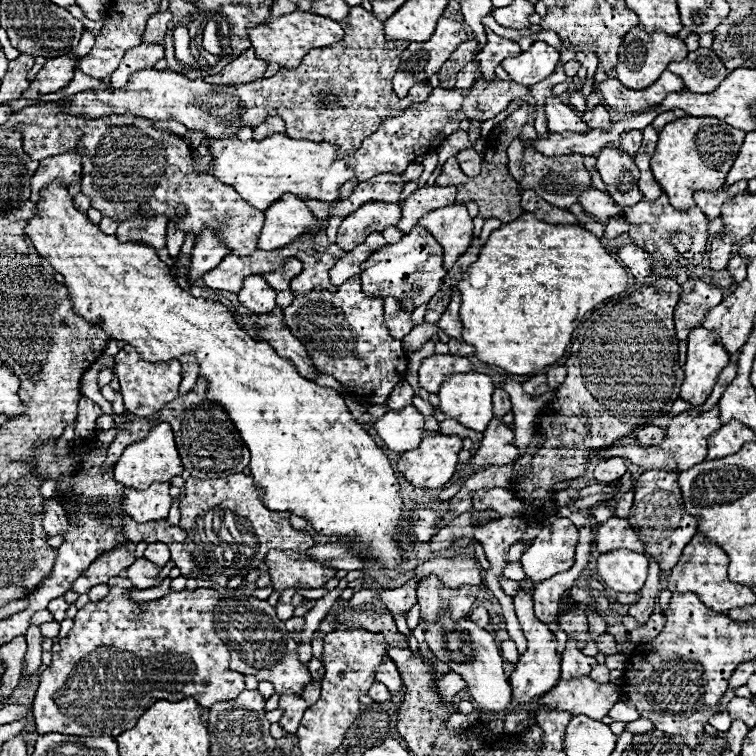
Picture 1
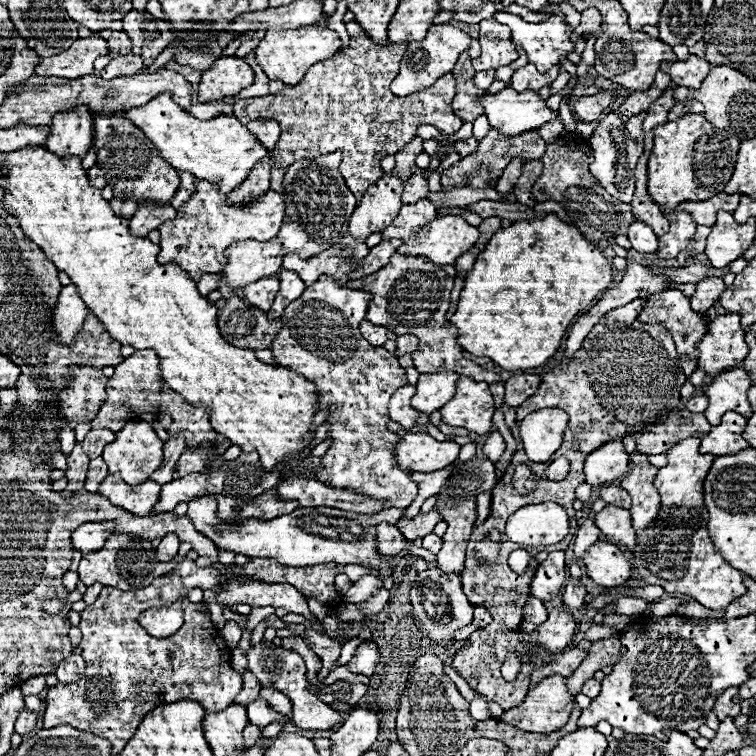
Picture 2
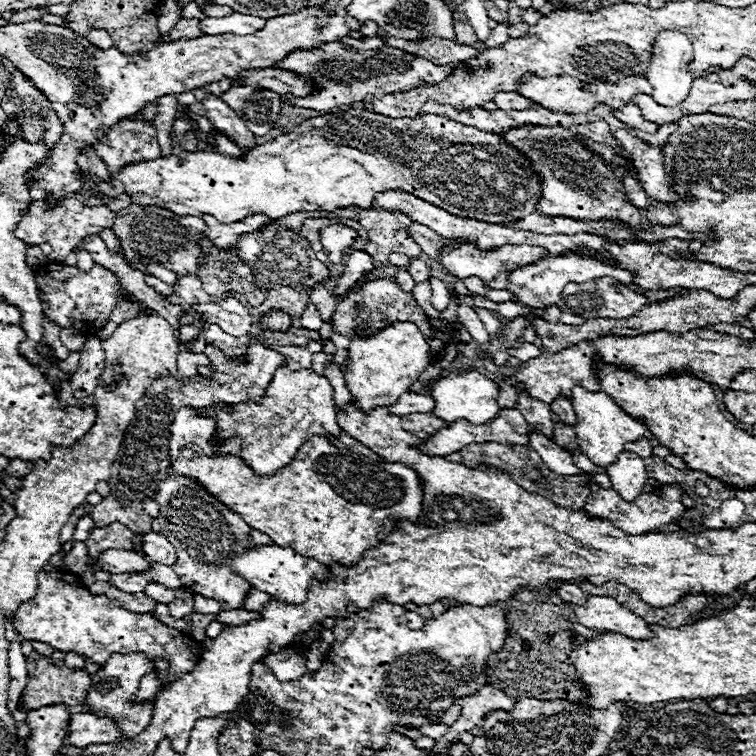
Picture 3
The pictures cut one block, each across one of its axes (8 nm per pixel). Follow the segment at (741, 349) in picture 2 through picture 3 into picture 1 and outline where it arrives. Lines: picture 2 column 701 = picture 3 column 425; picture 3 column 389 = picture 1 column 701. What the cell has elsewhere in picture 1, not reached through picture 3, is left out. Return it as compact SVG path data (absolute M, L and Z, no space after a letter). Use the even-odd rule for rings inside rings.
M694 328L688 336L680 398L692 406L702 406L702 402L710 396L718 374L728 364L728 352L716 342L716 334L710 334L706 328Z

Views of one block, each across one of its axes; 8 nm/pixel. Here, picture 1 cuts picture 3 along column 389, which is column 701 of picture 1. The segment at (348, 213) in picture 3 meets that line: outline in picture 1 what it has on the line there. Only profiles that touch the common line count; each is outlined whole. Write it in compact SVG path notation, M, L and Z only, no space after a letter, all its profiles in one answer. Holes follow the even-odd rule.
M662 194L656 202L638 202L636 206L630 206L630 208L626 208L624 210L624 218L626 218L626 222L630 222L630 230L628 230L628 236L634 240L634 244L636 246L640 246L640 248L648 248L648 252L654 256L654 258L658 258L660 256L660 246L656 246L656 244L652 244L652 246L648 246L646 244L646 240L644 240L644 230L646 230L646 224L650 224L650 226L654 226L654 230L658 232L658 234L670 234L670 232L686 232L686 234L690 234L692 236L692 246L690 246L690 254L700 254L700 252L706 252L706 242L708 242L708 218L704 218L704 214L702 214L702 210L700 208L692 208L692 210L686 210L686 212L682 212L682 210L674 210L672 206L670 206L670 202L668 202L668 198Z

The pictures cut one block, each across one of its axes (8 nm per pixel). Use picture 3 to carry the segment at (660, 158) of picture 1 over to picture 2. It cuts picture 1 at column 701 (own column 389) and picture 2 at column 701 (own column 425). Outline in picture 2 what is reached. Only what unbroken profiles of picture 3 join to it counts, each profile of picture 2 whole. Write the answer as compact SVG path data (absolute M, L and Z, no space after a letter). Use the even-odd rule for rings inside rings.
M684 114L654 130L654 148L648 160L648 192L656 204L678 208L686 200L708 200L724 190L732 176L740 140L712 126L700 114Z

